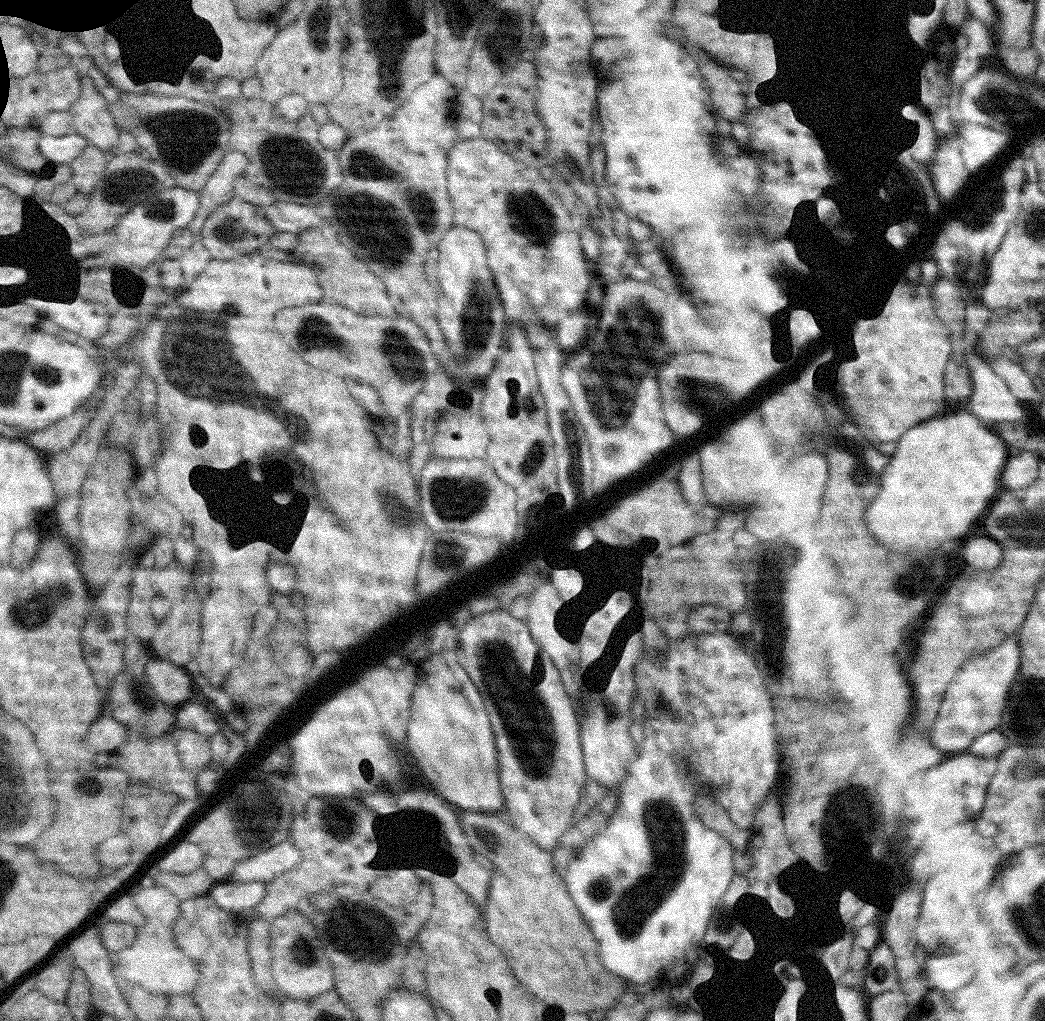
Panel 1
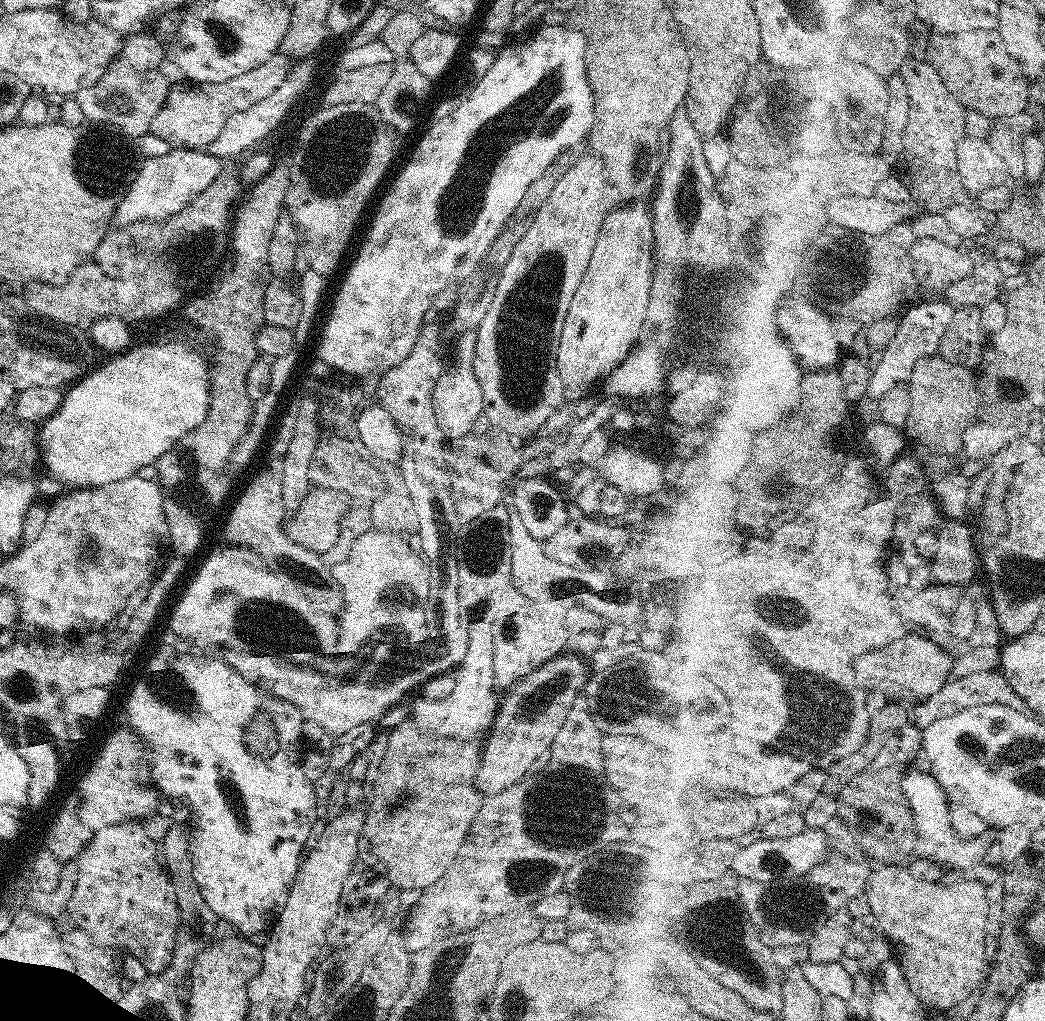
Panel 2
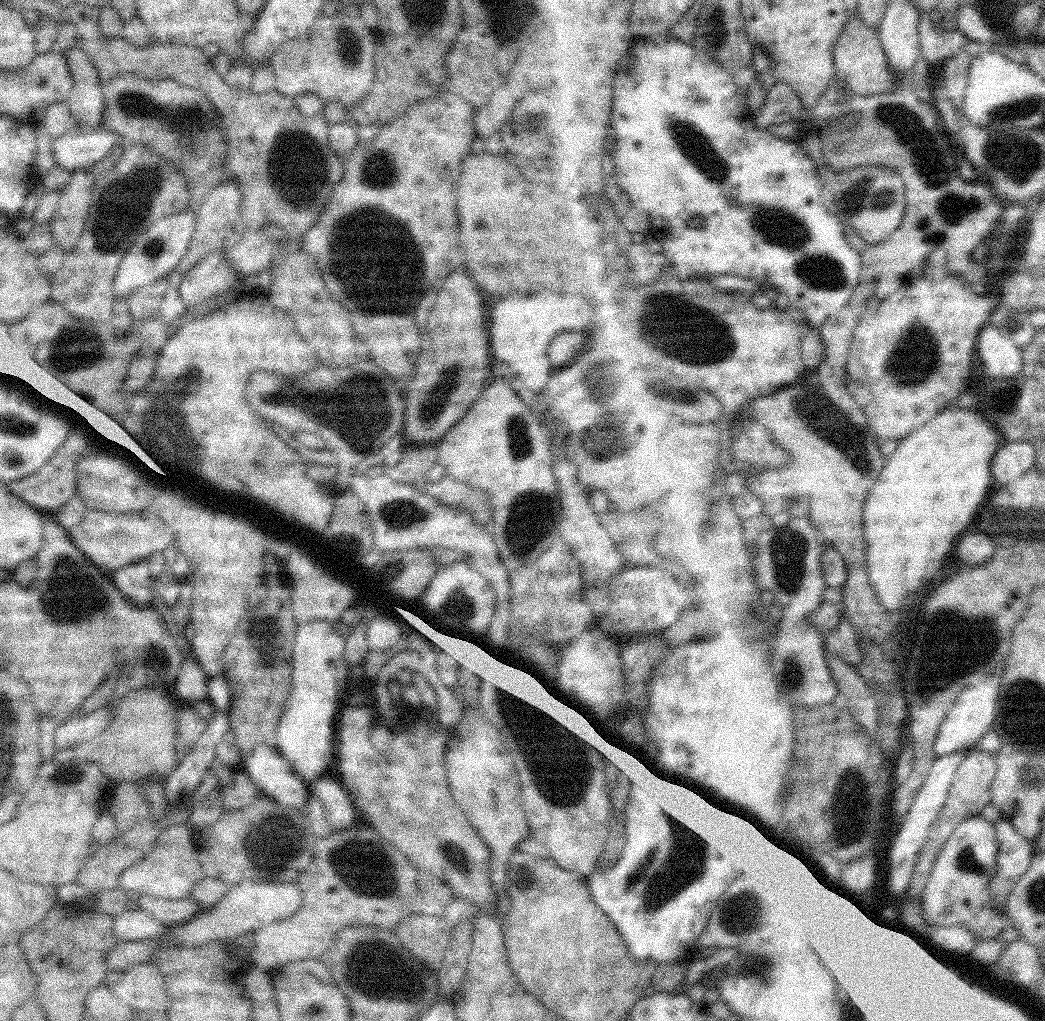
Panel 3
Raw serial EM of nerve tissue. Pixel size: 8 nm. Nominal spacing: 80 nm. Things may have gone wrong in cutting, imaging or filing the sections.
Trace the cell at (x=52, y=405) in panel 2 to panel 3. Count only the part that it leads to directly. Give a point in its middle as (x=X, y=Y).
(x=1015, y=460)

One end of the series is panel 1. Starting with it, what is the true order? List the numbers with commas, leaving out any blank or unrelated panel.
1, 2, 3

